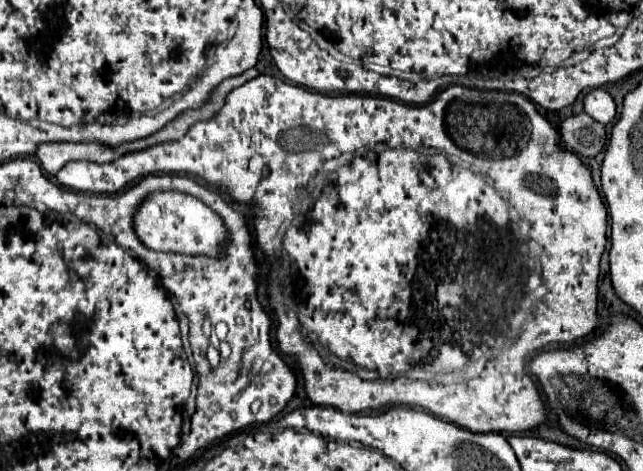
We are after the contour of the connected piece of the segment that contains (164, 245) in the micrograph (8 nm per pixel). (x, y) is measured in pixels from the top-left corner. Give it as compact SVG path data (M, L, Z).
M158 192L148 196L148 200L136 212L134 230L144 246L152 250L180 254L218 256L222 252L220 244L226 240L226 228L220 216L206 208L200 200L180 192Z

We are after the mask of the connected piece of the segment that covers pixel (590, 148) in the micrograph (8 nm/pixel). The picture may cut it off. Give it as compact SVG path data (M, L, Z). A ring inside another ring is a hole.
M586 112L566 118L560 126L560 138L564 148L574 150L580 156L596 156L606 144L604 124L592 120Z

